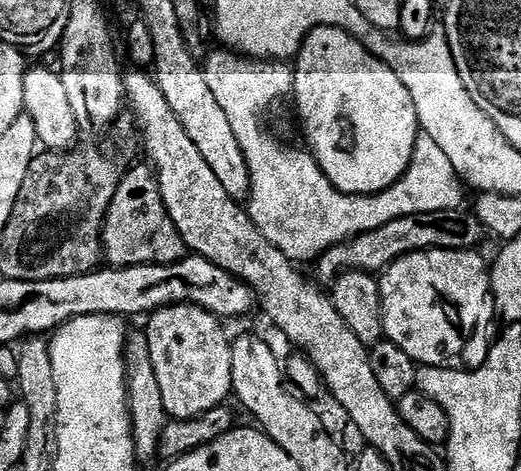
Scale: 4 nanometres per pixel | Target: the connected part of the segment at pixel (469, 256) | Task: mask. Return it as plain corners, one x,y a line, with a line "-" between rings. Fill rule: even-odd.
428,249
424,253
410,253
406,257
402,257
398,261
393,261
390,266
381,274
379,280
380,299
382,300
382,317
383,317
383,331
385,340
400,347
405,355
419,366
436,365
439,367
445,366
453,357
458,357
466,349
466,344
470,341
470,336
474,333
474,328
478,325
478,320
482,317
482,312
485,311
486,305
488,309
488,298
491,296
490,291
490,269
488,268
488,261
481,257
481,252
471,251
469,249

